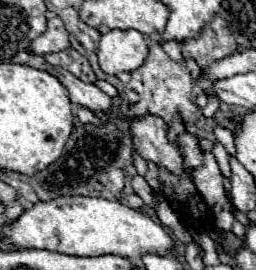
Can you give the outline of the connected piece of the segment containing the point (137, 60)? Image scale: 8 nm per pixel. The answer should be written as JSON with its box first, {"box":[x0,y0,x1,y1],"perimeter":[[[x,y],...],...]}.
{"box":[97,29,147,75],"perimeter":[[[109,29],[101,35],[97,49],[99,65],[107,75],[117,75],[121,71],[135,71],[143,65],[147,57],[145,35],[135,29]]]}

